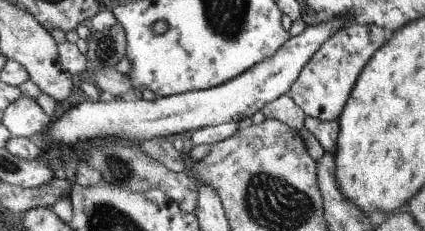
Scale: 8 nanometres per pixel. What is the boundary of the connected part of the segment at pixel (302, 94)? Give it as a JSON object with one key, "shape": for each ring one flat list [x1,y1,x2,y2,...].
{"shape":[[349,24,339,28,326,42,323,42,317,53,306,63,287,94,294,98,294,102,302,107,307,116,316,117,321,121,338,120,350,99,350,93,362,69,370,62,373,54,385,46,391,37,389,31,376,25]]}

